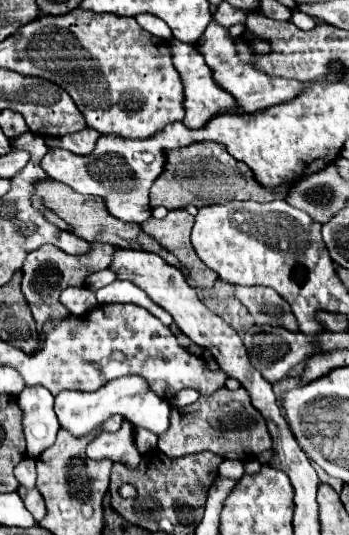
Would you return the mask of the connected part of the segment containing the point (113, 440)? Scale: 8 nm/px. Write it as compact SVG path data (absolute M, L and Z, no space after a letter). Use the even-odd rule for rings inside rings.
M124 419L120 431L100 433L87 446L86 455L97 461L108 457L112 461L122 461L128 467L136 467L140 463L140 453L134 445L134 425L128 419Z

